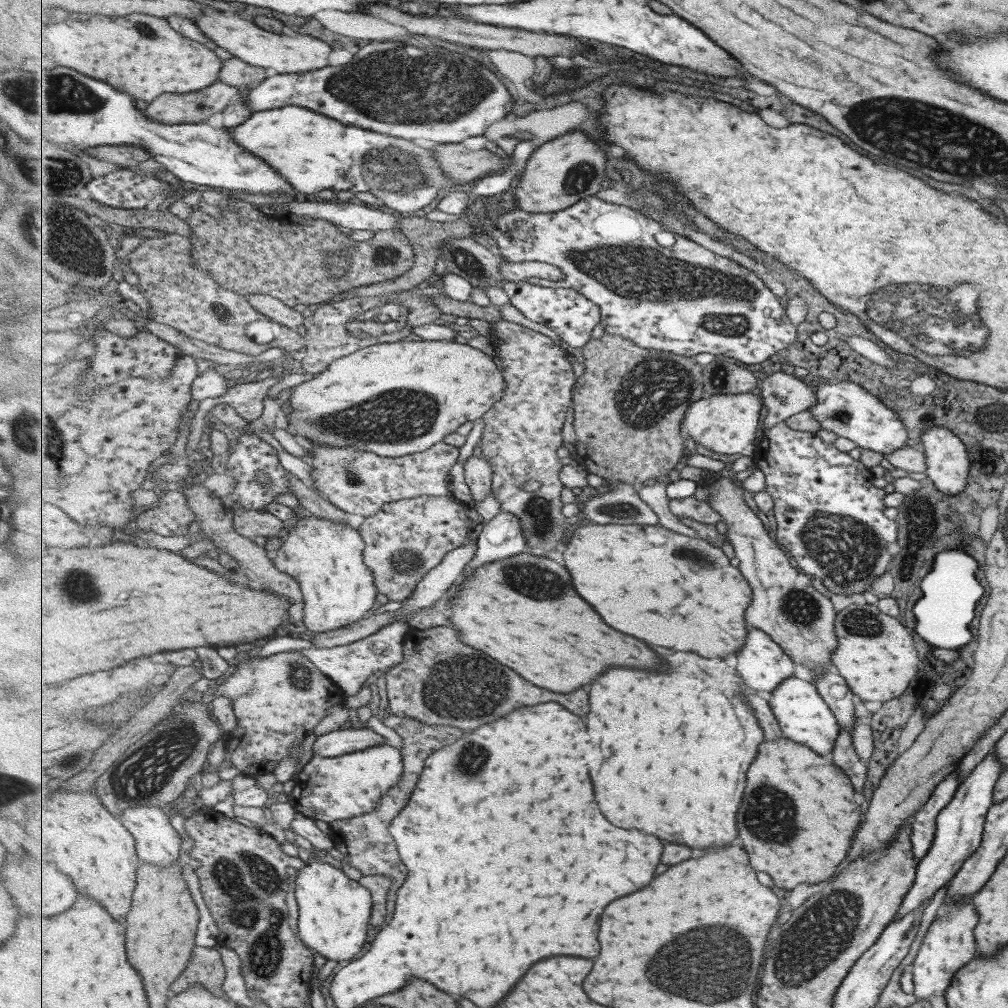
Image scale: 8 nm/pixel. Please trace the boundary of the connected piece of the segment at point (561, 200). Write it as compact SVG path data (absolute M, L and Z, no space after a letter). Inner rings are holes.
M581 130L561 135L543 143L528 158L521 180L513 189L518 208L523 209L525 212L537 214L565 210L572 204L577 203L577 201L587 196L594 196L597 192L603 190L601 182L606 183L607 181L605 172L607 172L607 154L601 148L601 141L591 138L591 135L587 135Z

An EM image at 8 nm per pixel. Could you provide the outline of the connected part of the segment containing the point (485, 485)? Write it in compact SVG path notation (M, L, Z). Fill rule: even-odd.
M477 456L469 457L464 464L464 476L472 498L475 502L483 502L489 498L494 483L494 467L490 462Z

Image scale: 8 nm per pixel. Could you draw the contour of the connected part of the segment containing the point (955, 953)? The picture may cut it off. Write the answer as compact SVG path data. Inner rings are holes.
M952 899L943 900L937 910L936 917L931 921L916 957L911 965L912 983L915 998L931 1000L933 996L943 996L945 988L951 984L951 978L955 972L965 966L973 956L977 955L974 937L972 936L974 926L977 924L977 916L971 900Z

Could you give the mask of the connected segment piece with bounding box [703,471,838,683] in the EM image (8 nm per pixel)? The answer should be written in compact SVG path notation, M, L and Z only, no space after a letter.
M709 472L703 479L711 487L709 503L717 509L727 525L727 538L740 561L738 567L753 588L751 612L747 612L747 622L755 628L767 632L793 660L809 671L813 683L815 676L833 671L830 657L837 647L837 636L833 630L835 612L827 596L817 592L807 576L793 568L785 550L771 538L761 518L751 511L741 496L741 489L724 477L721 472Z

